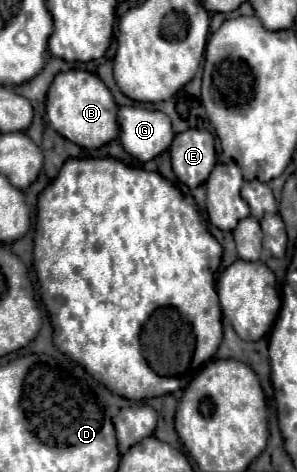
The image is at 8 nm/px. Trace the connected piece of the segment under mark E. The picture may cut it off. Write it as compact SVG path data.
M196 128L180 132L170 146L170 156L172 170L178 180L188 188L196 188L206 182L210 170L216 164L214 136L206 130Z

